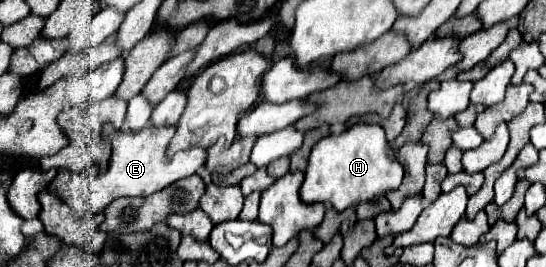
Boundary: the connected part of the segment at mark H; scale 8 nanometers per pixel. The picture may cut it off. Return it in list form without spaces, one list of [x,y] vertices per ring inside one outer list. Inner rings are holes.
[[[359,123],[347,127],[339,135],[327,135],[319,139],[309,155],[305,181],[301,187],[301,199],[305,203],[321,201],[337,211],[355,207],[363,201],[371,201],[377,195],[397,189],[403,179],[403,167],[397,161],[397,153],[385,139],[385,131],[379,125]]]

